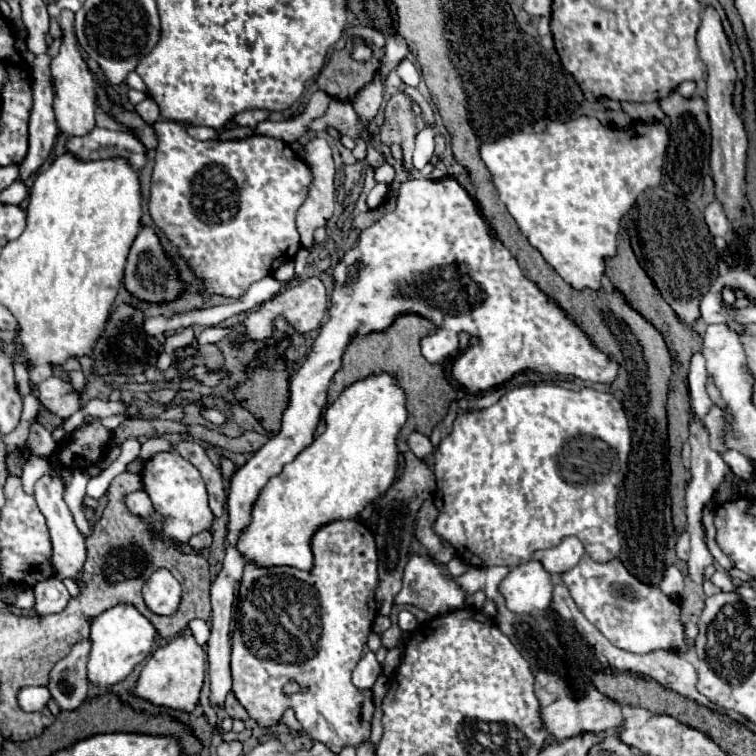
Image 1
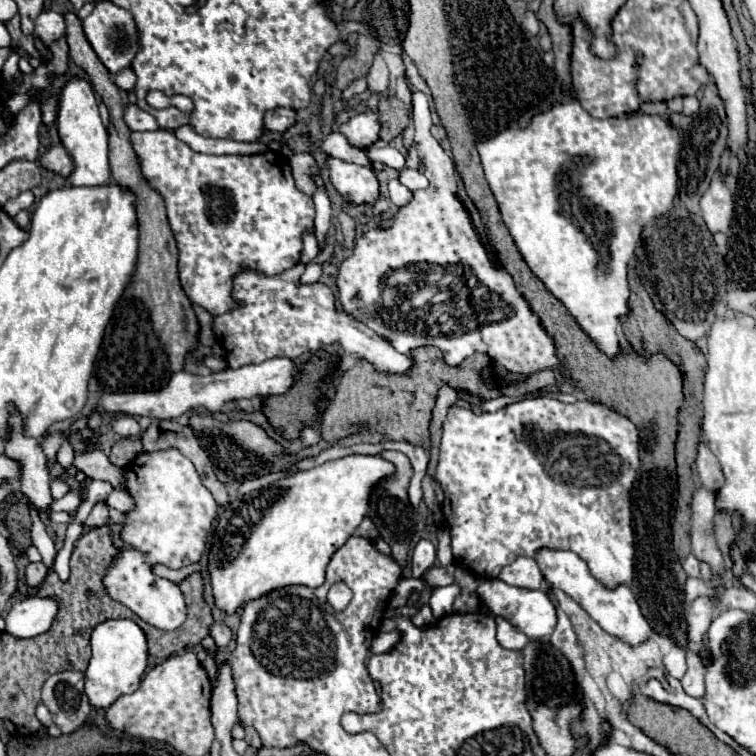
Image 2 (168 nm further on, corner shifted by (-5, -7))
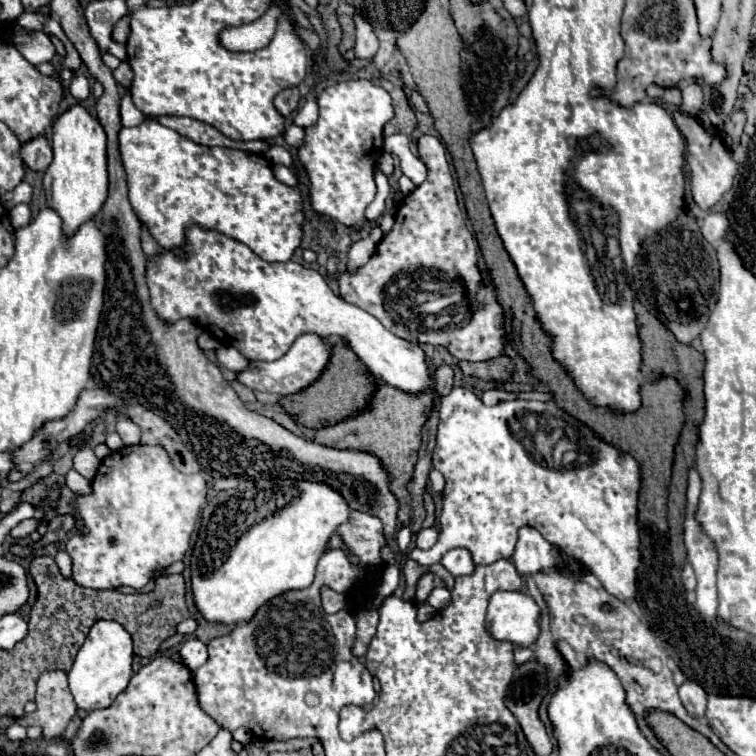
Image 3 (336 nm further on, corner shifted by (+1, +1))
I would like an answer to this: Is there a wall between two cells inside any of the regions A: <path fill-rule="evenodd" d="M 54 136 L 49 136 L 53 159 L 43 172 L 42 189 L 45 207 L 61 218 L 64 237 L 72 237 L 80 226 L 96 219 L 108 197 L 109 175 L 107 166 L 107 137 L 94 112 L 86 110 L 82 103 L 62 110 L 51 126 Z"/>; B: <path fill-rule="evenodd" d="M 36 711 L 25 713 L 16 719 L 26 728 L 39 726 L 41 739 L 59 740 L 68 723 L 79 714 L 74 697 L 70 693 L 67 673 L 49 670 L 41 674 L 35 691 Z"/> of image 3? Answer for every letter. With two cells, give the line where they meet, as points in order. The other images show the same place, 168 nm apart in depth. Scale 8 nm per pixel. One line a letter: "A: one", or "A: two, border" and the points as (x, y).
A: one
B: one

